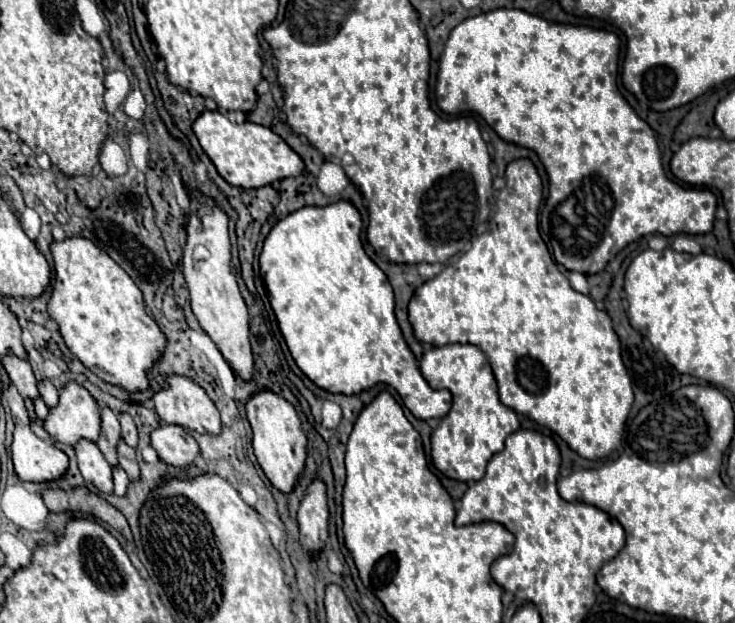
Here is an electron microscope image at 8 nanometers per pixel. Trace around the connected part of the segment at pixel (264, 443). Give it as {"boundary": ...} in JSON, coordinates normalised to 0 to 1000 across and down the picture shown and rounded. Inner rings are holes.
{"boundary":[[[358,624],[341,634],[333,653],[336,653],[336,673],[344,689],[347,734],[355,753],[377,785],[382,785],[385,791],[393,791],[404,778],[404,769],[412,759],[412,746],[418,734],[418,721],[415,721],[418,701],[410,689],[410,676],[404,669],[401,653],[393,644],[388,644],[382,634],[366,624]]]}

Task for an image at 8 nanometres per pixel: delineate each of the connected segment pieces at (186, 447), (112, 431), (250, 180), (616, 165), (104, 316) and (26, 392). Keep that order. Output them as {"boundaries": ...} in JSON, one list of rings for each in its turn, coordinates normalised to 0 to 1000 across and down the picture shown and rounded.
{"boundaries":[[[[219,682],[205,695],[205,717],[216,734],[235,750],[252,753],[273,727],[263,698],[244,682]]],[[[137,653],[137,669],[140,669],[140,679],[137,679],[137,701],[132,708],[132,717],[137,721],[148,746],[162,750],[162,740],[159,740],[159,711],[165,708],[162,673],[148,653]]],[[[276,178],[263,197],[263,210],[284,249],[298,281],[320,300],[358,300],[388,284],[404,284],[412,274],[412,255],[366,204],[333,194],[317,197],[298,178]]],[[[671,14],[627,34],[611,56],[597,98],[595,169],[605,181],[652,181],[682,223],[731,242],[747,281],[747,316],[733,358],[752,413],[774,435],[815,438],[850,393],[883,377],[965,374],[976,316],[965,303],[916,294],[902,271],[897,230],[839,140],[845,63],[823,47],[755,37],[709,14]]],[[[94,380],[69,393],[75,457],[67,506],[80,522],[94,563],[121,592],[135,592],[137,608],[167,628],[197,628],[205,615],[203,592],[219,576],[227,544],[200,502],[192,464],[137,400],[113,380]]],[[[7,570],[4,576],[4,589],[10,592],[12,605],[15,605],[15,615],[23,621],[23,628],[29,631],[31,640],[53,640],[53,624],[50,624],[50,608],[42,596],[42,586],[20,570]]]]}

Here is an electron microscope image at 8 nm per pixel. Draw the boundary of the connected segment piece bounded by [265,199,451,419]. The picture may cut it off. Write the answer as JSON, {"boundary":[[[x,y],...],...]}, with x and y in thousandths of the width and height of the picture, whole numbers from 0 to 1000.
{"boundary":[[[461,319],[442,332],[415,329],[385,348],[363,377],[361,454],[388,551],[407,592],[450,631],[491,631],[513,615],[532,618],[567,673],[600,673],[614,657],[608,624],[586,624],[576,608],[567,576],[554,557],[537,509],[537,477],[527,441],[510,425],[491,393],[491,345],[486,332]]]}

